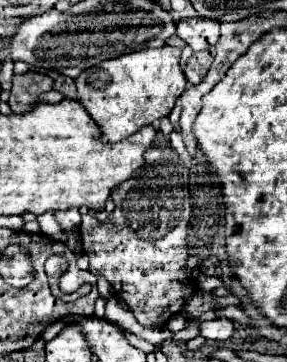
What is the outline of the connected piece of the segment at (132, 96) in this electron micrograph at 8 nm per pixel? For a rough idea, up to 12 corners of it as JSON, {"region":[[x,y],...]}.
{"region":[[180,47],[142,49],[76,77],[104,143],[170,115]]}

